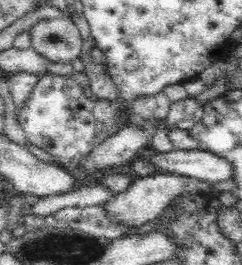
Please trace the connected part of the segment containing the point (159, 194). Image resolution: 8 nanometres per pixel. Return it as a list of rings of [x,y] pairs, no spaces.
[[[152,173],[148,176],[137,177],[131,184],[122,192],[116,193],[105,205],[107,216],[116,222],[123,222],[129,226],[131,231],[136,230],[144,222],[154,220],[160,216],[160,212],[170,205],[176,197],[182,195],[191,195],[194,193],[211,192],[211,184],[204,182],[198,178],[182,176],[176,173]]]

